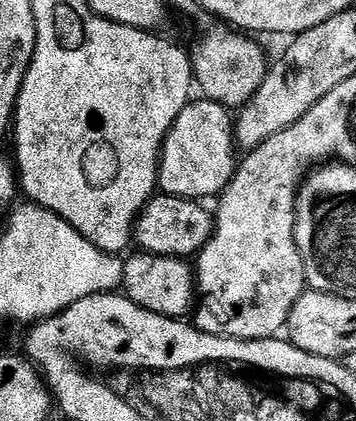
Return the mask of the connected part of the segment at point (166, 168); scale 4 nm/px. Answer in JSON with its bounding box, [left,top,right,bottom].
[159,98,239,198]

